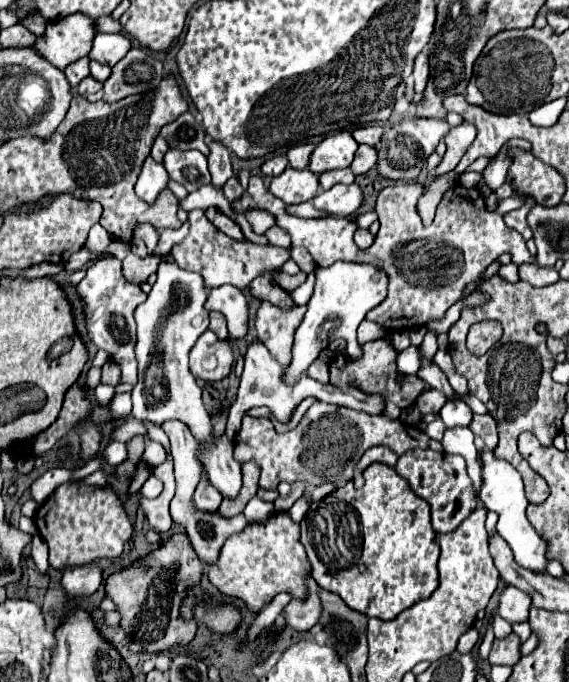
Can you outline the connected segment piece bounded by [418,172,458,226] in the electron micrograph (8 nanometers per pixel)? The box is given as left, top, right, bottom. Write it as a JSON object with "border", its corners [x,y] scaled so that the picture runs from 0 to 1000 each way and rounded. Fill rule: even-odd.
{"border":[[[791,252],[784,258],[773,258],[766,261],[756,273],[749,273],[749,282],[742,284],[738,296],[735,296],[735,314],[742,317],[742,326],[745,331],[756,331],[759,323],[763,323],[763,308],[770,302],[770,296],[777,293],[777,284],[805,264],[805,255]]]}

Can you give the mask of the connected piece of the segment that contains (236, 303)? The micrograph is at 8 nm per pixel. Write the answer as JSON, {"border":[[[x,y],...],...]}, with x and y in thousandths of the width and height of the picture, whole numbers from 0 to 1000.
{"border":[[[383,419],[373,422],[366,440],[366,455],[383,455],[401,469],[401,490],[415,490],[415,499],[436,487],[436,443],[422,422],[415,419]]]}

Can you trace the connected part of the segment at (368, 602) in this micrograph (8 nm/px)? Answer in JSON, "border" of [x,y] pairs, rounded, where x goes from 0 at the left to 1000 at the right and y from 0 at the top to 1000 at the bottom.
{"border":[[[654,680],[650,686],[640,689],[640,713],[636,716],[626,716],[622,707],[615,704],[612,710],[598,713],[594,718],[587,718],[580,727],[559,733],[559,736],[548,736],[541,754],[531,760],[527,765],[527,774],[531,774],[531,798],[541,809],[541,818],[545,818],[545,827],[548,827],[548,848],[569,862],[569,865],[583,865],[587,871],[598,871],[601,880],[608,883],[608,889],[615,889],[619,894],[626,897],[636,897],[643,900],[647,906],[657,903],[657,906],[668,906],[668,909],[692,909],[707,894],[728,889],[735,880],[745,880],[752,877],[766,862],[770,862],[770,815],[773,815],[773,801],[766,795],[766,780],[756,768],[756,739],[742,730],[735,730],[721,710],[696,695],[692,686],[685,683],[675,683],[675,680]]]}

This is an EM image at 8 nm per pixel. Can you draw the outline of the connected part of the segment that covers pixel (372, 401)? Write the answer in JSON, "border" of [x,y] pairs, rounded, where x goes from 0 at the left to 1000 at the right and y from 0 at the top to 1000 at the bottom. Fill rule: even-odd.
{"border":[[[457,499],[443,501],[436,516],[432,516],[432,525],[429,525],[429,545],[425,545],[425,554],[422,554],[422,572],[418,572],[418,584],[415,589],[404,595],[404,607],[401,607],[401,625],[397,625],[397,639],[415,639],[418,628],[422,628],[422,616],[429,610],[432,601],[446,598],[446,595],[467,595],[475,598],[475,604],[489,613],[489,619],[496,622],[506,622],[513,607],[520,604],[524,592],[538,584],[555,584],[562,589],[580,589],[580,592],[598,592],[598,595],[608,595],[608,598],[619,598],[619,601],[629,601],[629,604],[643,604],[650,610],[664,610],[664,607],[675,607],[675,584],[668,578],[647,578],[647,575],[636,575],[629,569],[591,569],[583,563],[566,563],[552,554],[545,554],[541,548],[531,548],[531,554],[520,560],[520,563],[503,563],[496,557],[499,551],[499,540],[489,534],[489,528],[471,516],[471,510],[464,510],[464,504],[457,504]]]}

